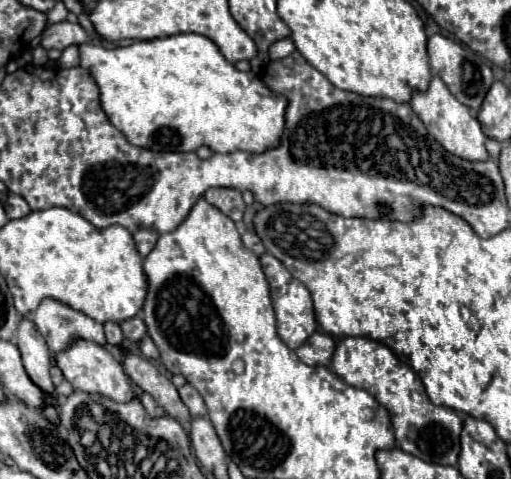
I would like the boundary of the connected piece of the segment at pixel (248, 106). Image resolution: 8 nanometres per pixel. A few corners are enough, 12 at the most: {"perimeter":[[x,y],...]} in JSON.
{"perimeter":[[207,36],[81,44],[111,124],[261,154],[289,100]]}

